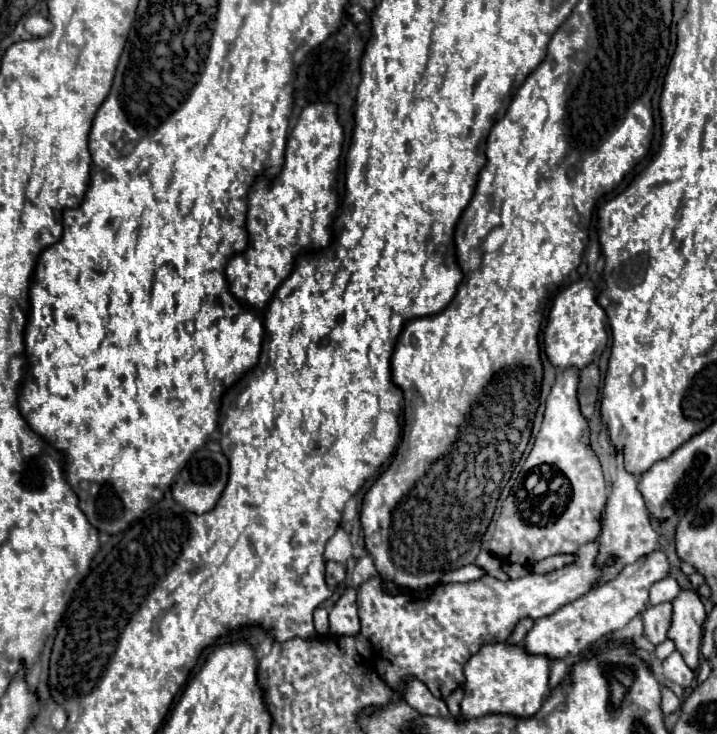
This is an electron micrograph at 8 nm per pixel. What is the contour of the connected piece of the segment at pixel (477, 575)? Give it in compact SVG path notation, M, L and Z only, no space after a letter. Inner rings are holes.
M466 565L466 567L462 567L462 569L456 569L456 571L452 571L452 573L446 573L444 577L442 577L442 583L448 583L448 581L478 581L478 579L482 579L486 575L486 571L482 569L482 567L478 567L478 565Z

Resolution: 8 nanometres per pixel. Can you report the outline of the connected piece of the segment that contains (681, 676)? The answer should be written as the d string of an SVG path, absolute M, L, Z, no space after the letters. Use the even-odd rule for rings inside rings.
M674 651L668 659L662 661L662 671L670 681L676 681L682 687L690 687L694 681L694 671L684 663L682 655L678 651Z

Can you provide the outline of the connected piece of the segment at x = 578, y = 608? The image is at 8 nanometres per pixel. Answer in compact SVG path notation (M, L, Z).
M654 551L650 555L640 557L632 565L626 565L620 575L602 587L590 589L584 597L578 597L572 603L566 603L556 613L548 617L540 617L534 621L534 627L526 633L524 649L530 655L544 655L552 661L578 657L590 645L622 629L632 617L640 615L648 607L648 589L652 583L664 579L668 575L668 559L662 551Z

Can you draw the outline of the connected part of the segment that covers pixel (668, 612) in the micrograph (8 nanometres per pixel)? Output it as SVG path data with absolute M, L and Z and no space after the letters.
M670 603L652 605L642 613L644 637L652 645L660 645L666 639L666 631L670 627L670 617L672 617L672 605Z

